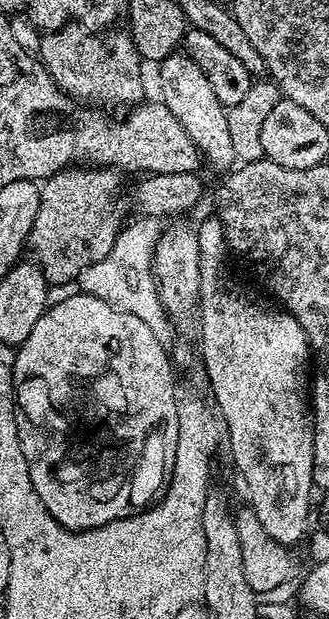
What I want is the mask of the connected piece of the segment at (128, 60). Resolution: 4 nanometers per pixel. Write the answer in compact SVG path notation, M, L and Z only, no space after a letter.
M70 24L60 30L41 35L39 57L59 88L85 104L129 102L137 104L146 97L145 82L141 79L143 59L128 33L109 34L105 42L96 38L80 24Z

